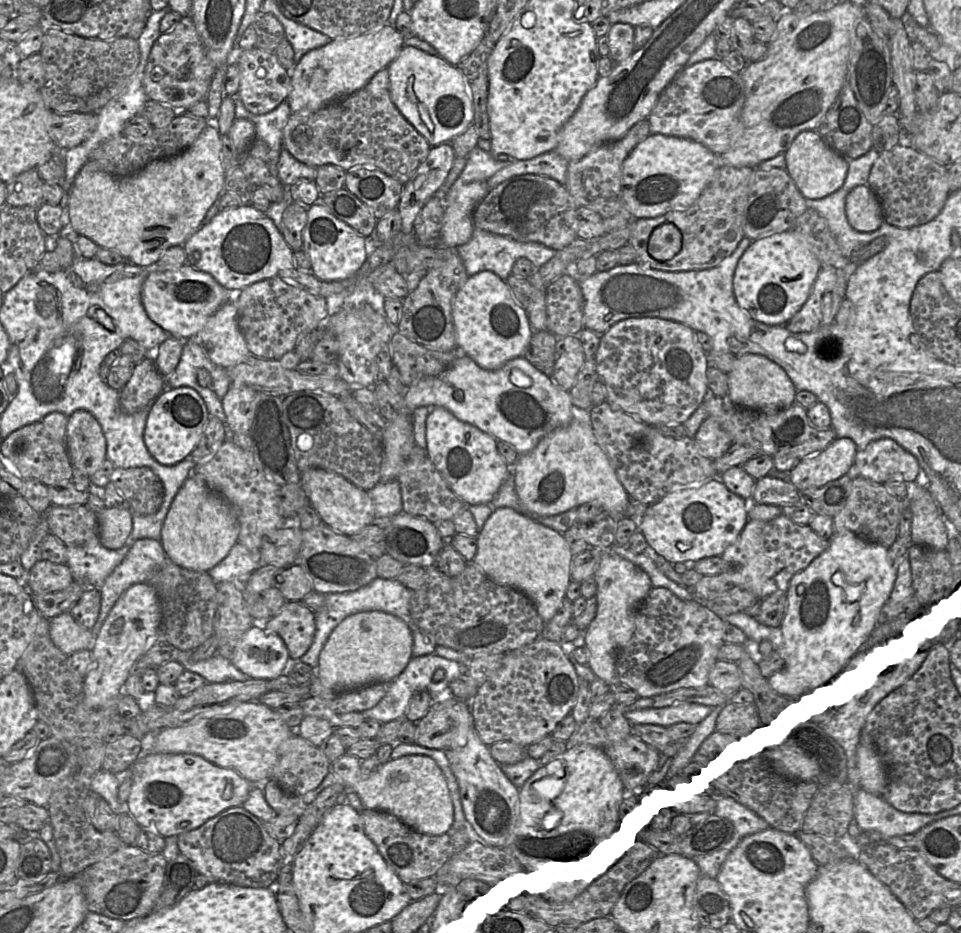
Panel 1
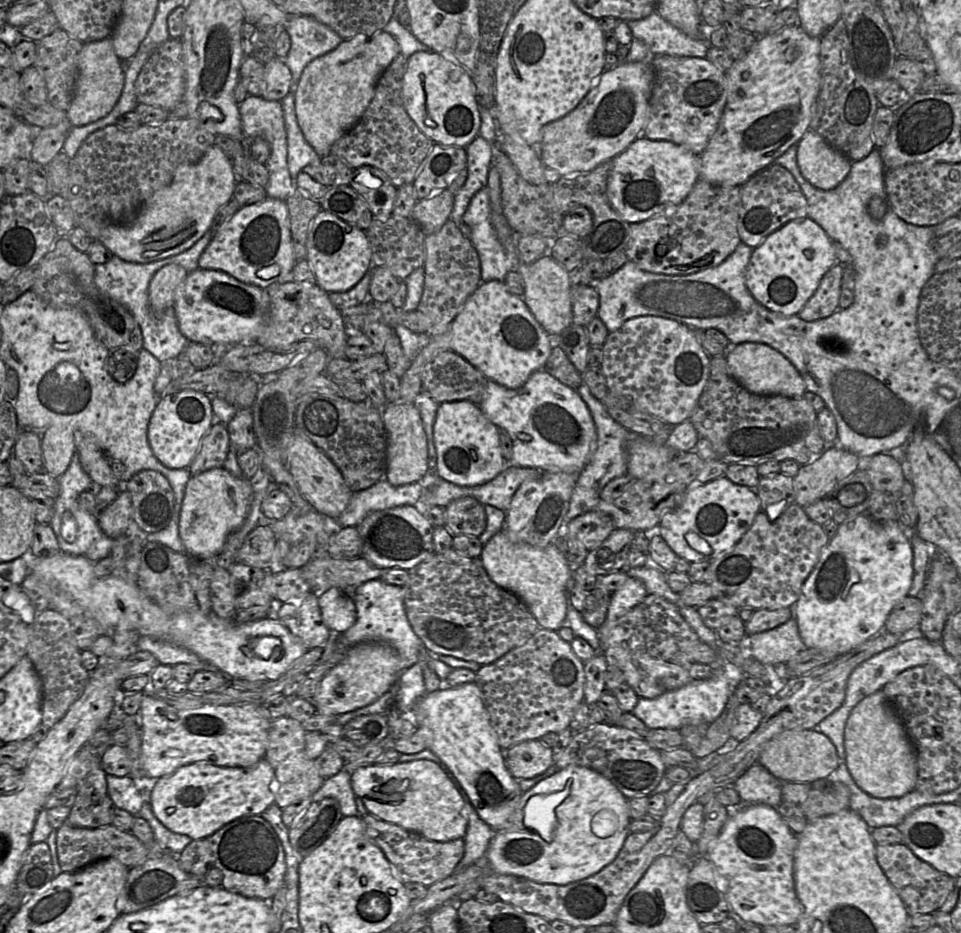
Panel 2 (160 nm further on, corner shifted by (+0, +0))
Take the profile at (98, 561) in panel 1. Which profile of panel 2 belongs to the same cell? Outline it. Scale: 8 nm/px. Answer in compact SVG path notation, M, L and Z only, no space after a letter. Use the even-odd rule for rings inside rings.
M71 488L62 489L55 499L55 512L50 525L56 535L60 551L76 556L85 556L92 562L96 562L110 556L114 540L103 533L98 525L97 515L83 510L76 495L71 496Z

